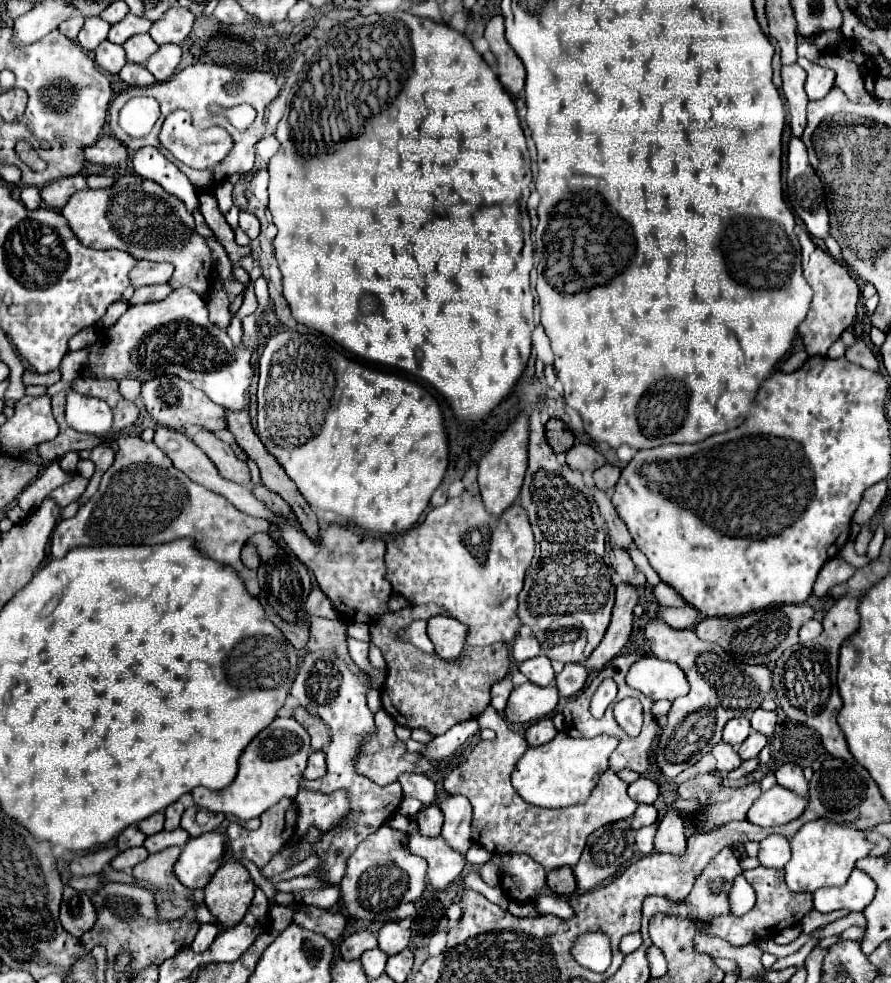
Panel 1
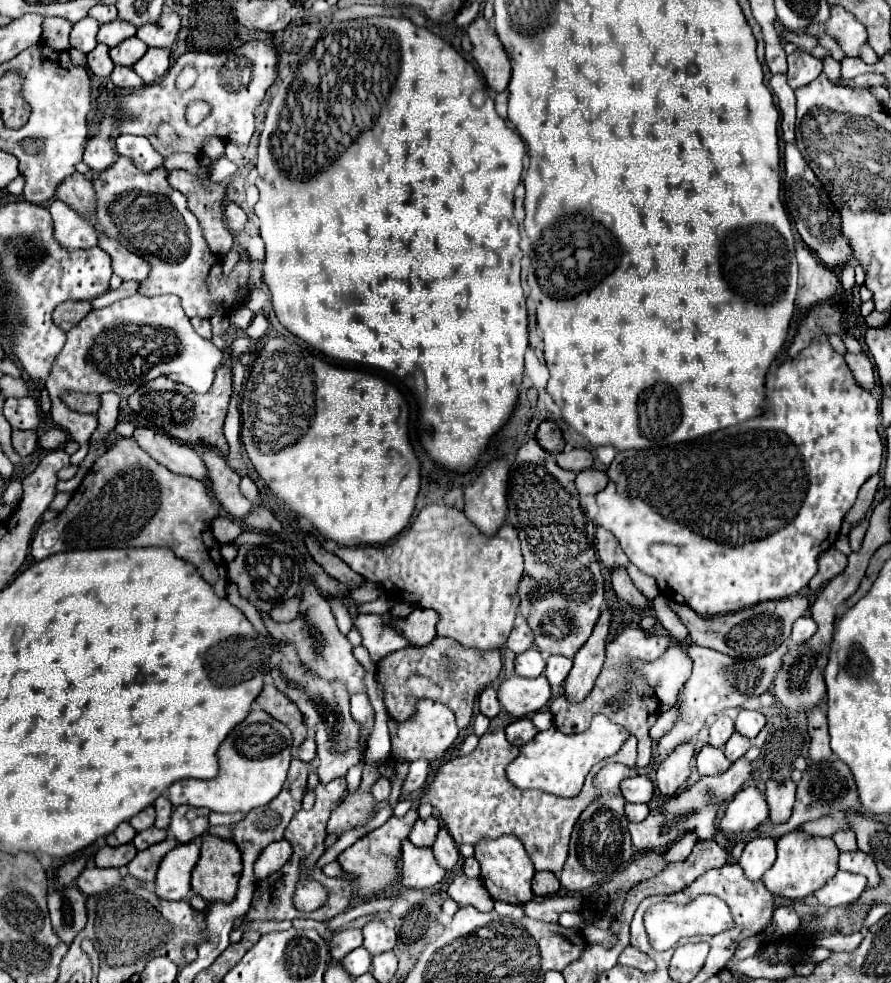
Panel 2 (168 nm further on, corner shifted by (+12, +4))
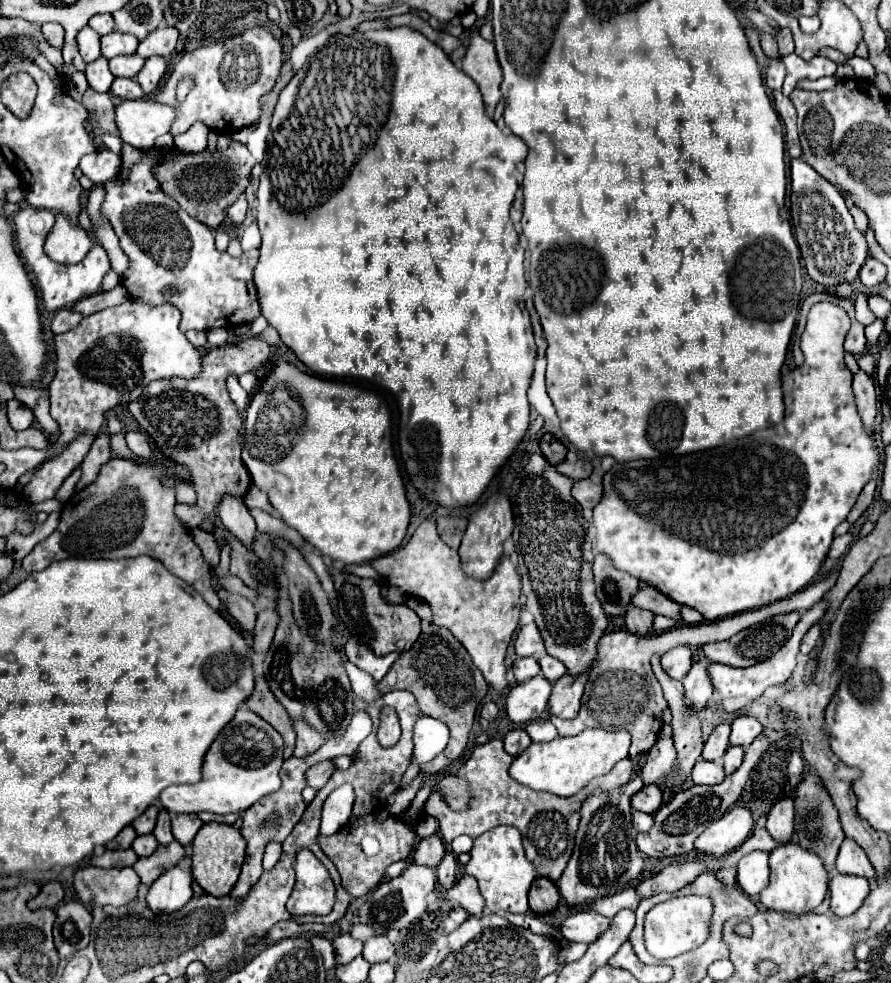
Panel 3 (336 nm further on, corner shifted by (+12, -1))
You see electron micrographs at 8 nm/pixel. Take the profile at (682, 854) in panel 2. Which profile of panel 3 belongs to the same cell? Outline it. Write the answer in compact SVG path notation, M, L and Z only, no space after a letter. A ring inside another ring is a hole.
M569 943L559 952L559 964L563 966L578 960L585 954L588 946L586 943Z

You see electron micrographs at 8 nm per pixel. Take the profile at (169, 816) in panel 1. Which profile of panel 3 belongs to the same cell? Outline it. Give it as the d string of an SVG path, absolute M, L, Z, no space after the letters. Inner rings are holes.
M159 808L159 818L157 818L157 826L153 830L155 838L159 844L169 844L173 840L171 834L171 822L169 822L169 812L165 808Z

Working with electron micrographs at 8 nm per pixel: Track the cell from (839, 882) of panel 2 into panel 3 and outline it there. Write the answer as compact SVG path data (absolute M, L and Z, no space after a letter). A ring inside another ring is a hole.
M835 874L829 882L831 912L837 916L853 914L869 894L869 882L861 876Z

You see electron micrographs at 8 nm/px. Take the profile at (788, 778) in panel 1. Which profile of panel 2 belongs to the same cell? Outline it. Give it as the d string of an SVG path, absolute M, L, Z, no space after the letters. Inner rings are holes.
M791 779L777 783L767 783L767 805L769 805L769 821L785 823L791 817L791 807L795 801L795 783Z

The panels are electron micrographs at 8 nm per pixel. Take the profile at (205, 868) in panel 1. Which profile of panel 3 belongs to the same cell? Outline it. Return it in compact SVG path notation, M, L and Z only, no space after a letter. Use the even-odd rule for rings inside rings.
M181 866L167 868L151 886L147 894L147 904L153 912L173 912L183 908L191 898L193 876Z

